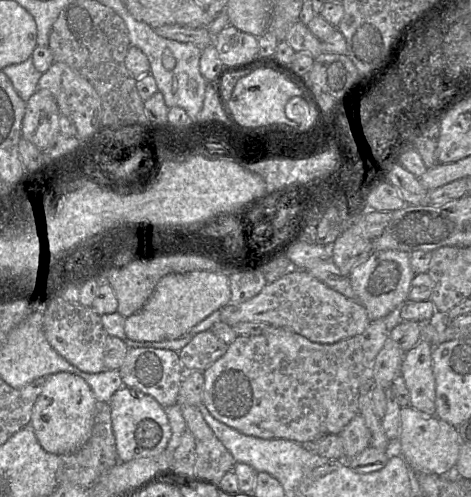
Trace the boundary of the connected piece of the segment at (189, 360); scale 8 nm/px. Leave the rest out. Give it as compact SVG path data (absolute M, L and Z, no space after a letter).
M211 330L192 337L191 341L178 353L186 371L204 371L225 354L228 344L219 339Z

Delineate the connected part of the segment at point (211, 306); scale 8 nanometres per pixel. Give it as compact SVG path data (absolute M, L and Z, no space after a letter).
M192 271L169 274L157 283L144 306L125 320L125 334L134 341L159 342L174 340L187 334L192 327L214 311L230 303L229 274Z

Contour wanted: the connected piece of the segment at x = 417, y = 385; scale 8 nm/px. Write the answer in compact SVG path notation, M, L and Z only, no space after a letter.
M419 341L405 353L401 365L401 375L410 393L410 407L425 416L436 414L433 348L434 346L427 341Z

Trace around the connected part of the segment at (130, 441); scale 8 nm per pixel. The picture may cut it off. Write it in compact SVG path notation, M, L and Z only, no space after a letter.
M122 385L111 396L110 416L119 462L156 456L165 450L172 434L171 426L165 408L151 395L144 394L138 388Z

